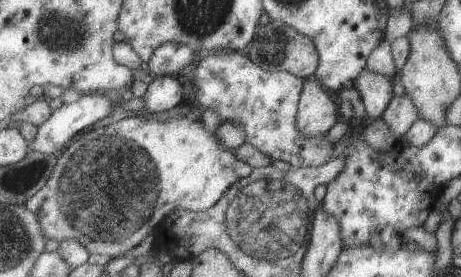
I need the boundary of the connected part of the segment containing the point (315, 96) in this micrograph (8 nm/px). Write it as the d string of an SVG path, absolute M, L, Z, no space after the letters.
M304 79L297 104L296 129L304 137L324 135L336 123L339 114L334 101L322 91L315 79Z

